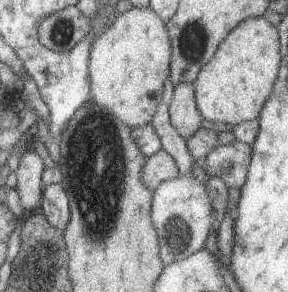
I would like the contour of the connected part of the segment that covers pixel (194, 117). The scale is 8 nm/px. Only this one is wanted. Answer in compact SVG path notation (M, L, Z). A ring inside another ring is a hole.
M184 82L177 86L177 94L171 109L171 116L175 126L186 138L193 138L201 129L206 118L200 111L197 100L197 84Z

